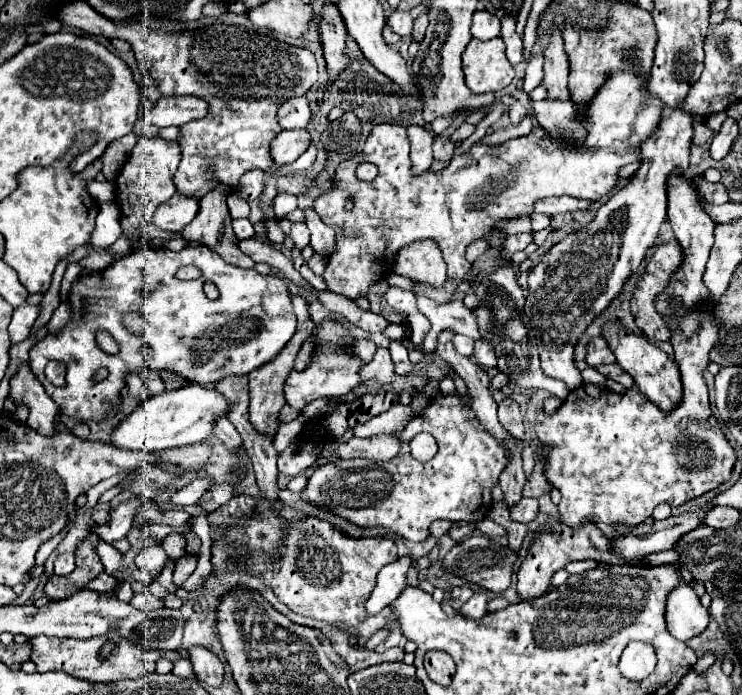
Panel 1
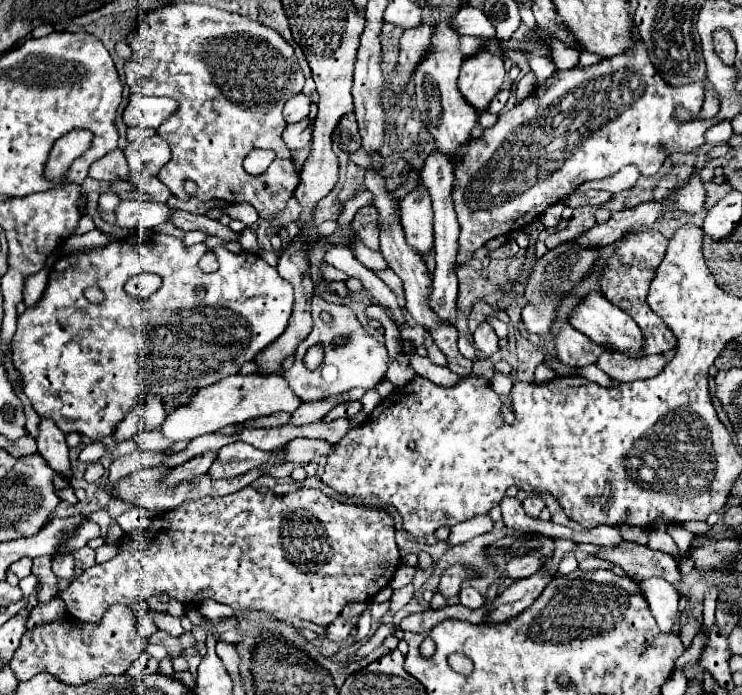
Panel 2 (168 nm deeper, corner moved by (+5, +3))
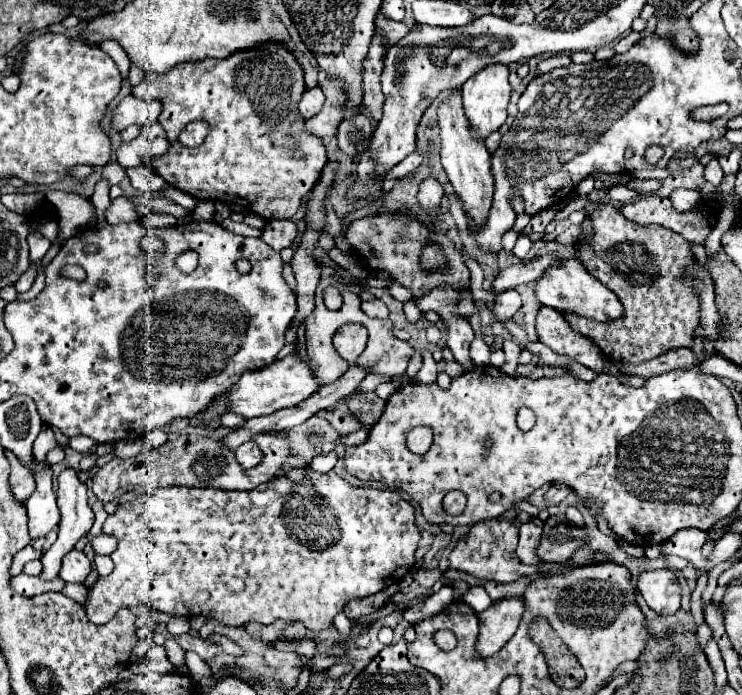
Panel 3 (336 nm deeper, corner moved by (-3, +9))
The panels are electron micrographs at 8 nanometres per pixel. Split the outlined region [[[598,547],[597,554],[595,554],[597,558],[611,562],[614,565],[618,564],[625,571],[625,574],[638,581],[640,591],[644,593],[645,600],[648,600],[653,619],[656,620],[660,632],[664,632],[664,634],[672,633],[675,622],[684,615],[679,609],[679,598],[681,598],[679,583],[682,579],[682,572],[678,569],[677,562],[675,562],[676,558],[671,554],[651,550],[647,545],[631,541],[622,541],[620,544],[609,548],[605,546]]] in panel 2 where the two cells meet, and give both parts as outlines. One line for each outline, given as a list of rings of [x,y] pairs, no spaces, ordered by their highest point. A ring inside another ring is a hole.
[[[622,541],[616,546],[609,548],[598,546],[597,558],[618,564],[635,581],[658,577],[673,583],[680,591],[680,579],[682,572],[679,571],[676,558],[671,554],[665,554],[659,550],[651,550],[649,546],[637,542]]]
[[[658,577],[643,579],[638,581],[638,584],[645,600],[648,600],[653,619],[656,620],[660,632],[672,633],[675,622],[684,615],[679,609],[681,592],[673,586],[673,583]]]

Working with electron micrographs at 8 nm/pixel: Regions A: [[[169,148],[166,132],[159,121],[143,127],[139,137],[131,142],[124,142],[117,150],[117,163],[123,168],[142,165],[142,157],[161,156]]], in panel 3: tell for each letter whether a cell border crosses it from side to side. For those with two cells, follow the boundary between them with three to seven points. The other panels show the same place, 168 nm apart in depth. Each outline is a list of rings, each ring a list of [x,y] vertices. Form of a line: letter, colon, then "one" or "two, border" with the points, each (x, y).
A: one

